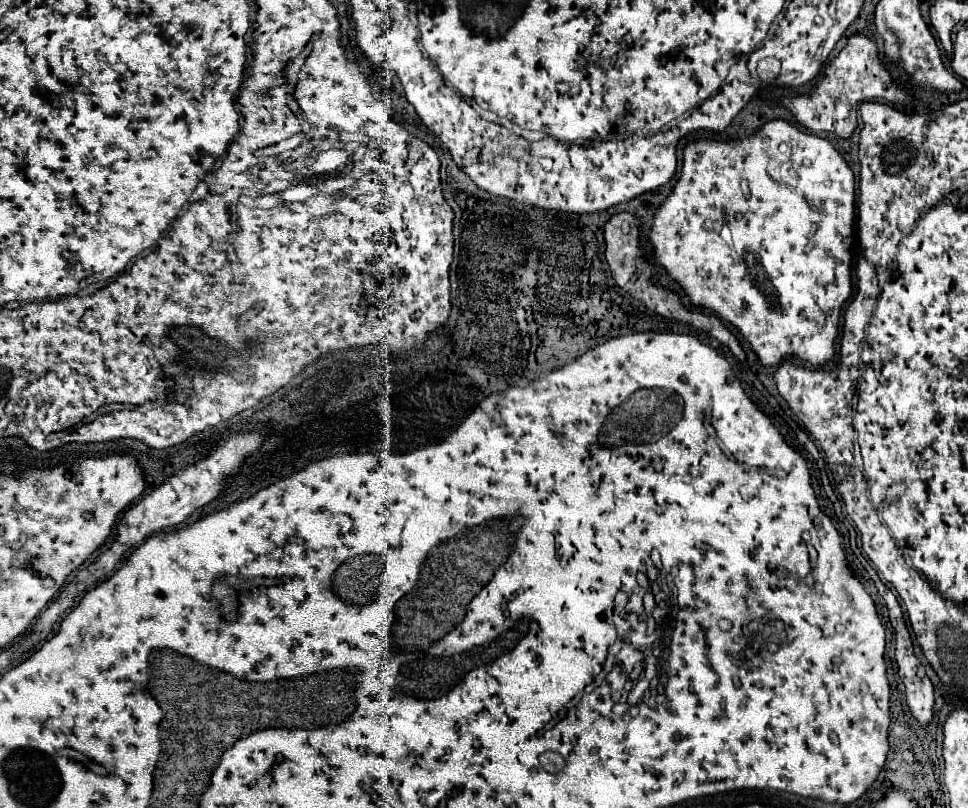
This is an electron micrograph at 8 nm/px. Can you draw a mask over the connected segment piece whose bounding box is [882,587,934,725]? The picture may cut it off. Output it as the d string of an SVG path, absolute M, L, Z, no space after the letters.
M884 587L882 597L890 611L890 623L896 631L896 661L898 661L898 673L900 679L906 685L906 699L908 707L914 715L914 719L920 725L928 725L934 717L934 689L932 683L924 671L924 665L914 655L914 645L910 639L910 631L904 621L904 613L900 609L900 603L896 595Z

